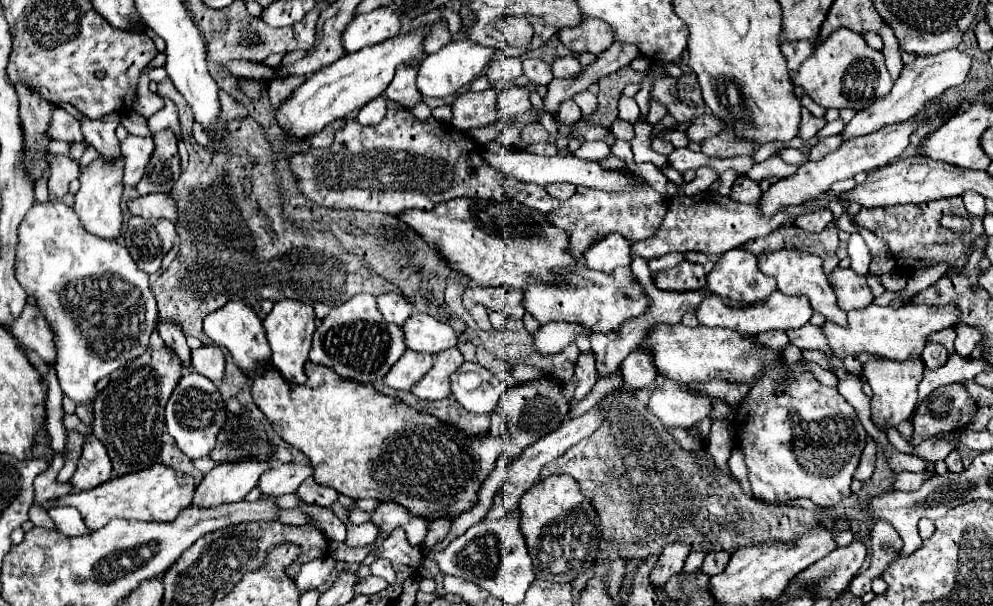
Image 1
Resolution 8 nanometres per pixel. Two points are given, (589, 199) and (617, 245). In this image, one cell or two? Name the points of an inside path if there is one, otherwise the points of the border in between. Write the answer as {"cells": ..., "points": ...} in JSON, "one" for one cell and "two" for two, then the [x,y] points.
{"cells":"two","points":[[582,260],[582,255],[587,250],[588,245],[592,244],[592,241],[613,232],[623,235],[632,245]]}

